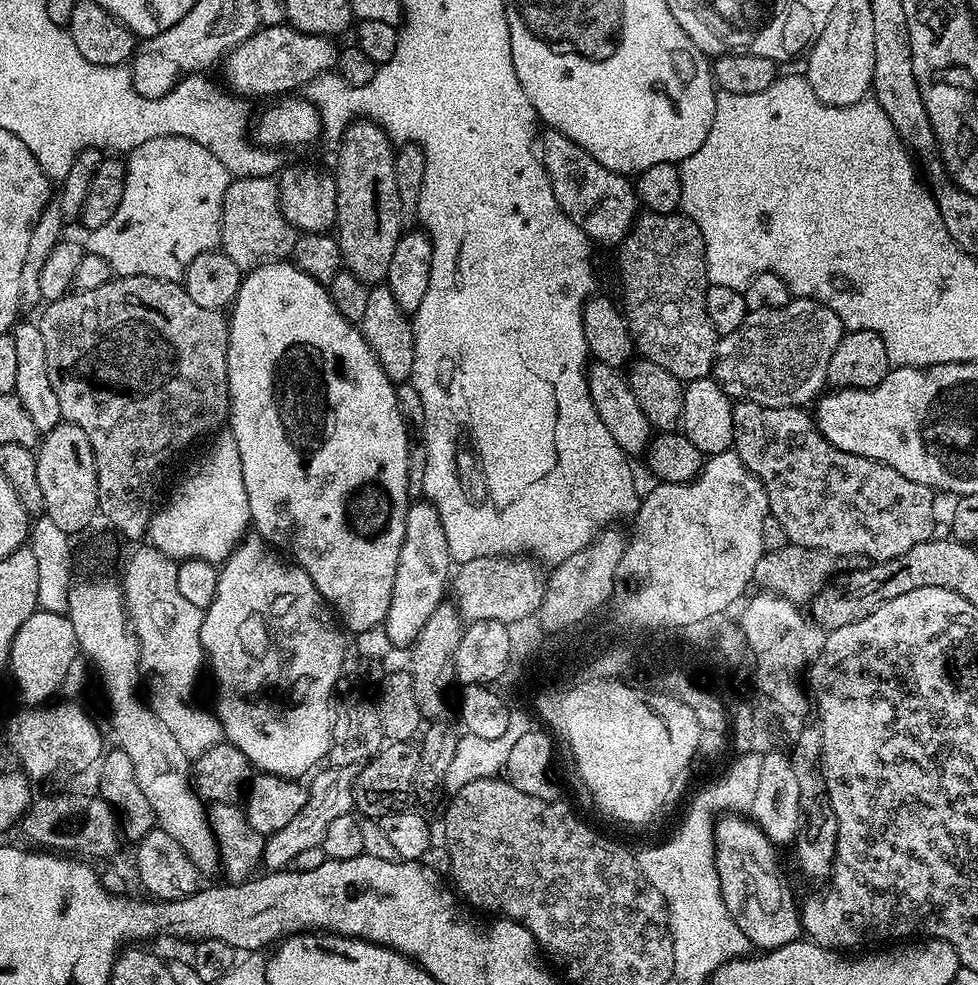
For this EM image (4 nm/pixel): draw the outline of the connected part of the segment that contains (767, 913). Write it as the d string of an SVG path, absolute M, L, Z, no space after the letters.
M726 814L715 823L716 869L722 898L738 930L750 938L753 949L781 948L801 939L802 925L798 900L788 893L788 880L780 876L777 845L751 819L740 814Z

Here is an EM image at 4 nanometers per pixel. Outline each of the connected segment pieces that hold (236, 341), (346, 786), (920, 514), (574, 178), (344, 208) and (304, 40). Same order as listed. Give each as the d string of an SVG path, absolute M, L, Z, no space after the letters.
M269 262L253 268L240 281L240 289L230 308L228 325L228 399L230 401L230 431L242 454L242 482L246 482L246 498L252 515L250 524L255 535L265 544L287 554L314 582L320 597L342 621L349 633L379 629L384 623L390 594L394 590L394 574L398 570L398 554L406 534L408 494L408 427L398 408L396 385L382 370L359 327L342 318L328 297L325 285L310 278L292 262Z
M331 766L323 768L325 769L319 769L311 777L313 780L308 784L308 799L297 817L293 817L289 825L265 839L261 865L267 871L283 871L296 860L298 854L302 854L302 851L321 847L325 840L326 827L330 826L330 822L353 811L355 800L352 787L355 784L357 769Z
M744 400L732 406L732 448L759 478L766 490L769 513L781 522L789 541L810 550L829 552L837 558L865 556L865 561L875 562L898 558L898 554L906 554L906 550L933 539L932 523L936 520L933 489L876 460L838 450L816 429L815 419L806 412L803 407L764 408Z
M545 131L542 163L558 198L558 206L588 236L589 241L619 245L628 236L638 215L634 184L623 172L615 172L595 160L578 142L570 142L566 134Z
M360 118L345 128L344 135L338 141L338 147L340 153L336 156L336 170L334 170L337 186L334 235L340 241L343 267L354 273L362 283L376 286L387 281L390 257L394 255L394 246L398 246L398 238L406 228L402 222L402 198L398 194L394 144L377 124Z
M287 23L270 24L261 27L252 36L247 36L227 53L228 65L224 68L224 76L233 88L229 89L241 97L280 98L285 94L295 93L292 92L295 88L303 89L311 80L331 73L340 58L340 48L336 43L333 37L299 32Z

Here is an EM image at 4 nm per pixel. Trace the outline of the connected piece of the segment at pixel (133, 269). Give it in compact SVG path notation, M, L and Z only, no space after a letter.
M185 136L150 138L150 142L142 142L142 146L127 153L122 202L118 202L118 210L114 210L114 218L110 218L106 226L87 233L87 251L104 259L116 276L183 281L188 264L194 262L198 254L213 251L220 243L222 206L229 183L227 166L206 146Z

